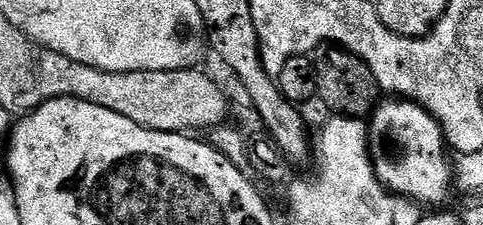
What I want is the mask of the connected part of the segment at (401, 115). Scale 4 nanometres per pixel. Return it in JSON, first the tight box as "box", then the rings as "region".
{"box":[368,98,452,206],"region":[[[386,98],[374,109],[368,120],[370,157],[379,182],[397,196],[409,197],[419,205],[442,206],[452,189],[452,160],[446,157],[448,145],[440,126],[418,104],[401,98]]]}

